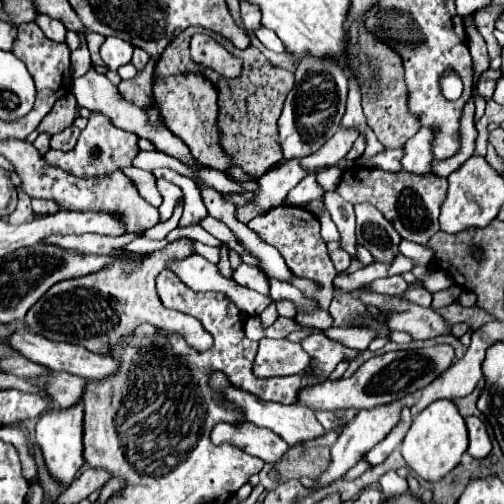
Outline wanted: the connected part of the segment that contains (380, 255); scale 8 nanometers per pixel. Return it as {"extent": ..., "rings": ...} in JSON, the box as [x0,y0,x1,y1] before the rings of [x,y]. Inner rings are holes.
{"extent":[354,203,400,261],"rings":[[[370,203],[354,205],[358,243],[366,247],[374,261],[392,261],[398,255],[400,235]]]}

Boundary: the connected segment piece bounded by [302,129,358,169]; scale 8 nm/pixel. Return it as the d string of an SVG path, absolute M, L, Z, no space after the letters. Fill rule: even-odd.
M338 129L338 133L330 141L326 141L326 145L320 151L302 159L302 167L304 169L336 167L338 161L344 159L344 155L352 149L352 143L356 141L356 137L358 137L358 133L354 133L350 129Z

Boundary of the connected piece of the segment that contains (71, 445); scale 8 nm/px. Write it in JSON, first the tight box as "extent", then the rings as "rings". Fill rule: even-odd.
{"extent":[36,405,84,485],"rings":[[[72,405],[70,409],[58,409],[52,407],[44,411],[36,425],[36,441],[44,453],[46,465],[50,475],[60,481],[62,485],[70,485],[76,471],[84,465],[82,457],[82,417],[84,417],[84,405]]]}

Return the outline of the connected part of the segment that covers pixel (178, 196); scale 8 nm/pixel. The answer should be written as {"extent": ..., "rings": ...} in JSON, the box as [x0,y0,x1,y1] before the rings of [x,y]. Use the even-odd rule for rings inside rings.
{"extent":[156,178,182,221],"rings":[[[160,178],[156,180],[156,187],[163,197],[162,204],[160,205],[160,215],[166,217],[166,221],[172,217],[174,207],[178,205],[178,201],[182,201],[182,191],[178,186]]]}

